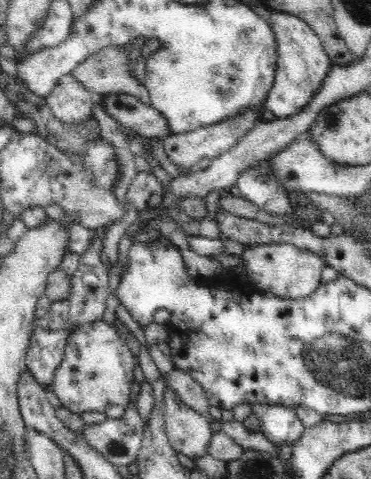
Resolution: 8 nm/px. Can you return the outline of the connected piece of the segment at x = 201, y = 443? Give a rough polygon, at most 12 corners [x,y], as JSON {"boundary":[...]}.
{"boundary":[[164,377],[165,432],[175,453],[207,456],[214,433]]}

